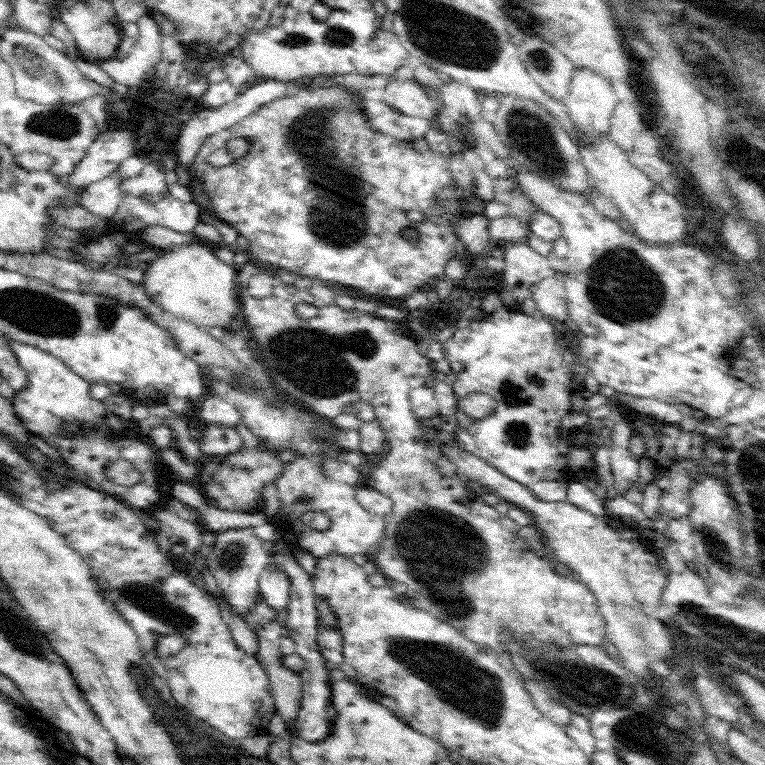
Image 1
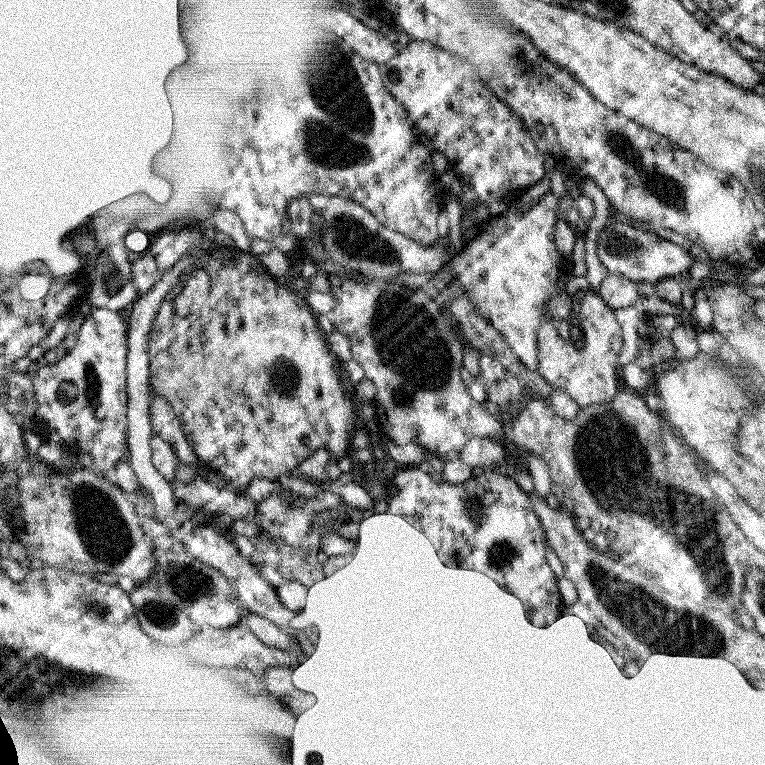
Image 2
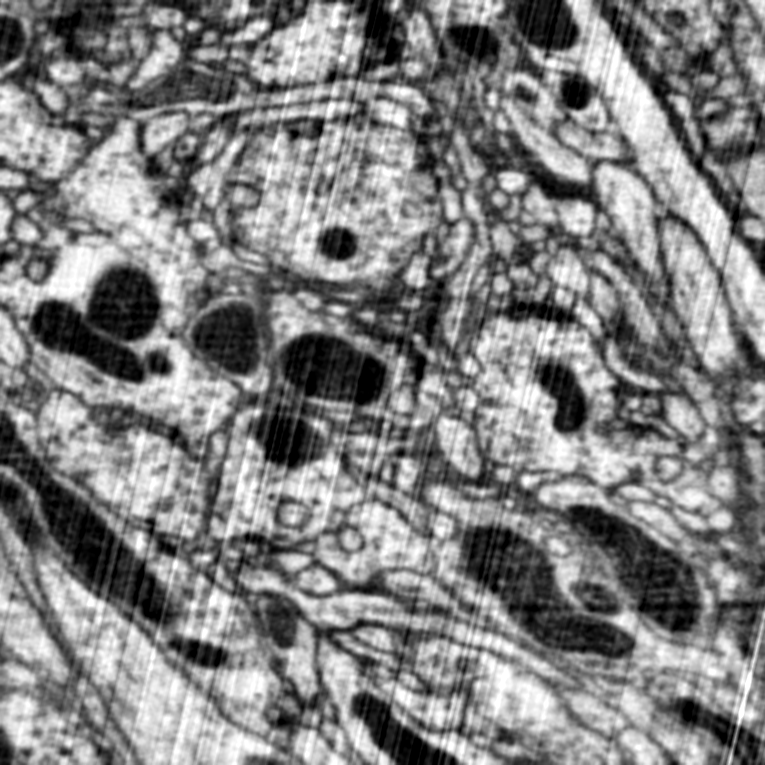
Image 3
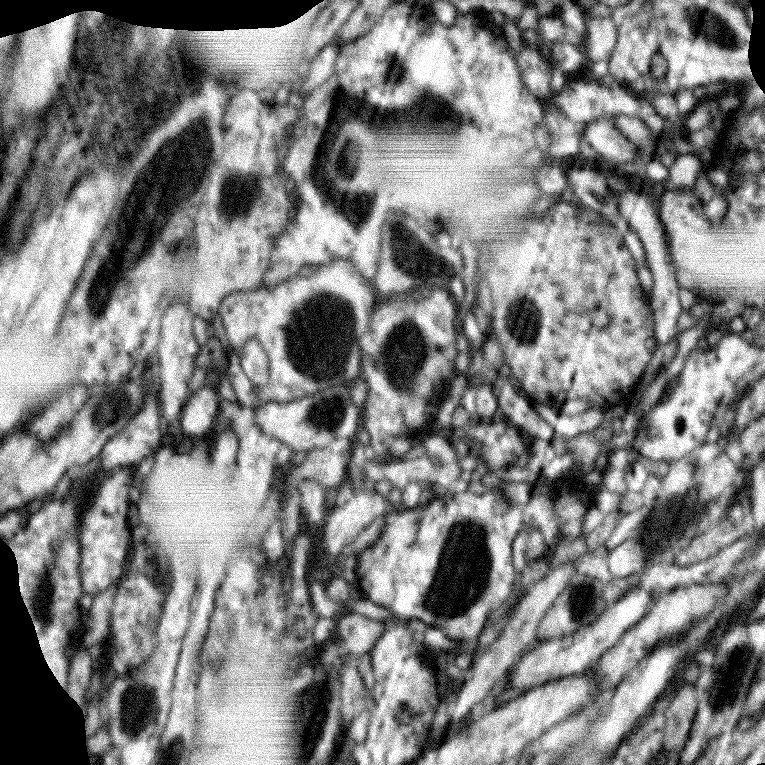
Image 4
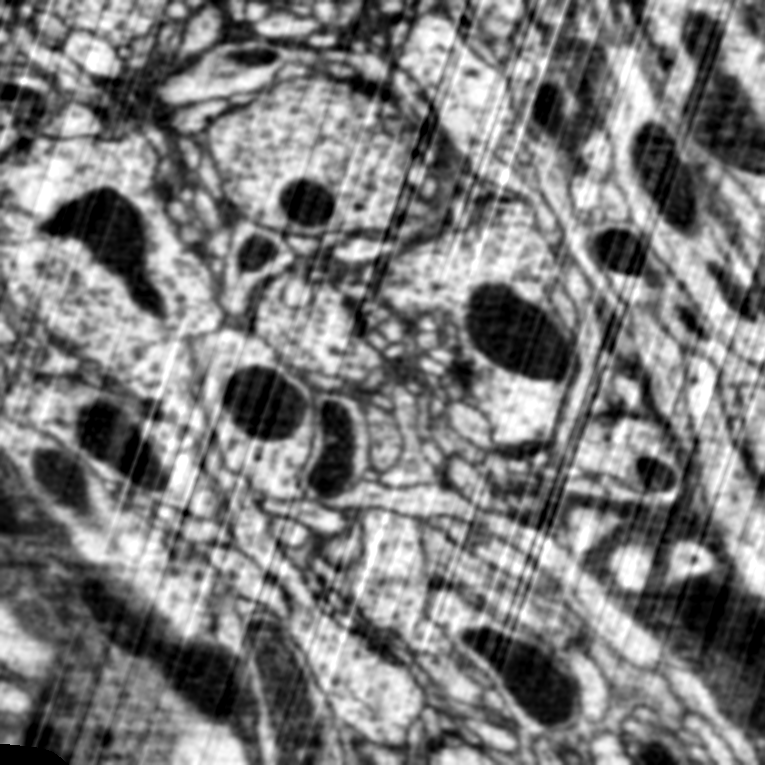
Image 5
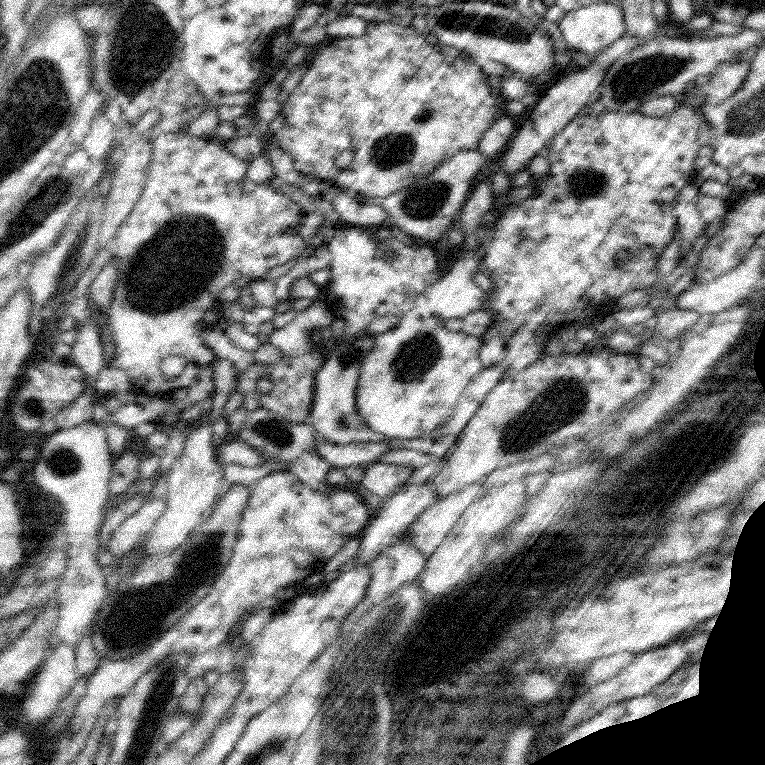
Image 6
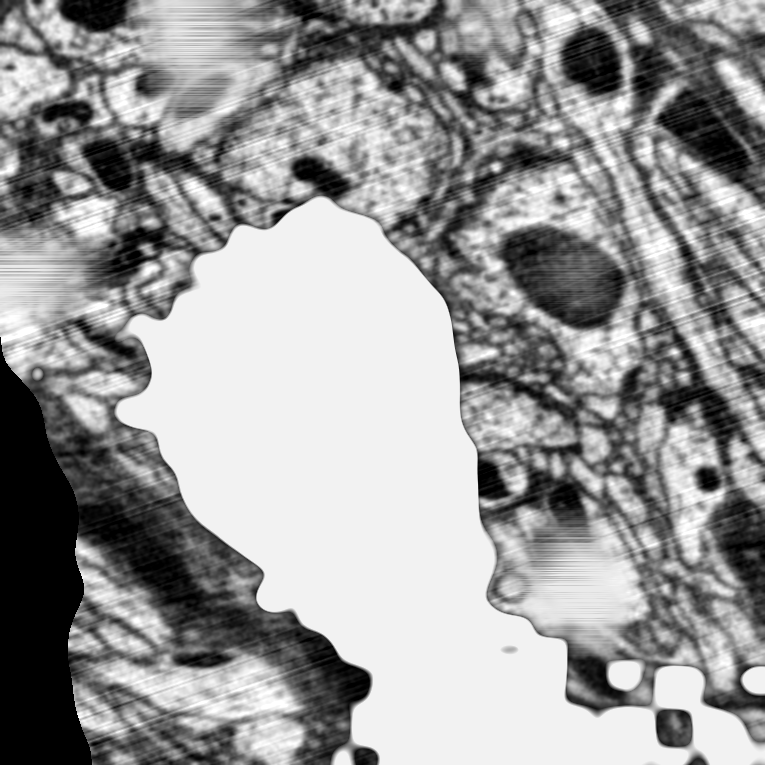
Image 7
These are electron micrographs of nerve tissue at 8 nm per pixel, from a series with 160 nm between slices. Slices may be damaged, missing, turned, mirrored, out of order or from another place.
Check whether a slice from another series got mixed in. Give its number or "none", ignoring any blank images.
none

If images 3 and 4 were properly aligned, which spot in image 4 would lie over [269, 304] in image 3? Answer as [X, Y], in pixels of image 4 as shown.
[442, 284]

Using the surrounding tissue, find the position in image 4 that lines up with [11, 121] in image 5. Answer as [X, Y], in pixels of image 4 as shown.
[504, 0]

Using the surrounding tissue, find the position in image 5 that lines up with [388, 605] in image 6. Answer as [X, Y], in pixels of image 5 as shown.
[278, 642]

